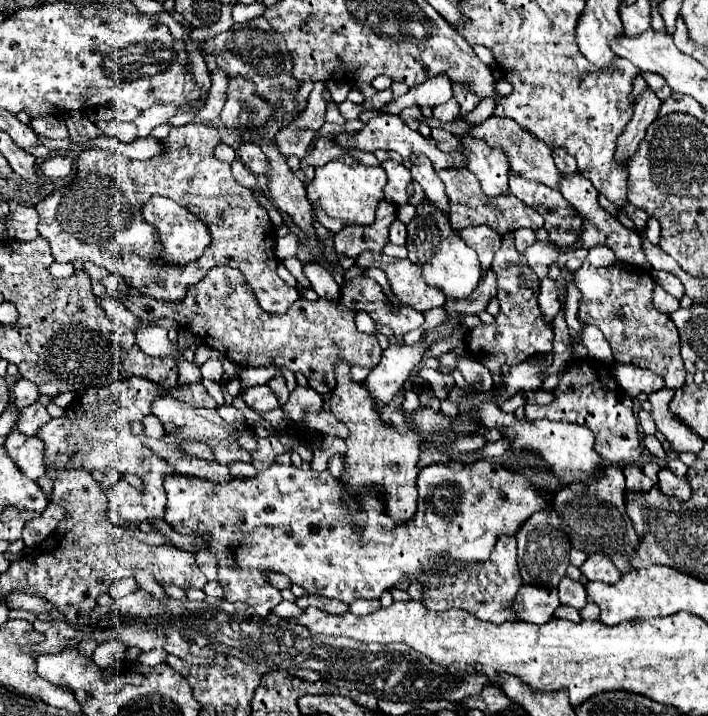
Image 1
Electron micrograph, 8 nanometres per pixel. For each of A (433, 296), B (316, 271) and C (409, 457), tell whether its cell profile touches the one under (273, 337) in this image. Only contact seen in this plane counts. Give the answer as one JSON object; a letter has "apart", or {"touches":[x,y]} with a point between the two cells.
{"A":{"touches":[413,307]},"B":{"touches":[333,299]},"C":{"touches":[334,372]}}

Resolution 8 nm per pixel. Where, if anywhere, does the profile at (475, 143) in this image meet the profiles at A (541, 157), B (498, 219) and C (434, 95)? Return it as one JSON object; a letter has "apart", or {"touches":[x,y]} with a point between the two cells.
{"A":{"touches":[492,146]},"B":{"touches":[481,186]},"C":"apart"}

